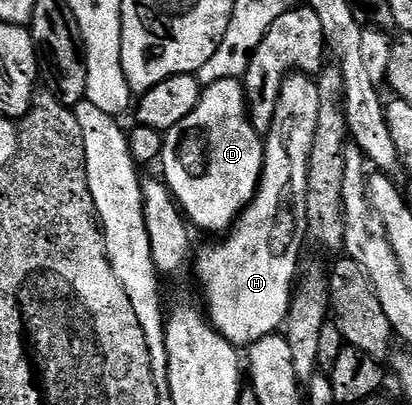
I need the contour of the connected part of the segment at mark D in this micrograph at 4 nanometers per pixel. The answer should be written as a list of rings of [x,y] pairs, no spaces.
[[[222,80],[206,85],[197,106],[193,106],[193,114],[181,118],[177,126],[165,133],[161,179],[174,196],[184,217],[194,227],[196,224],[207,232],[223,234],[239,219],[240,212],[251,203],[259,188],[259,179],[263,173],[264,143],[264,137],[251,125],[251,118],[247,114],[247,96],[239,80]]]

